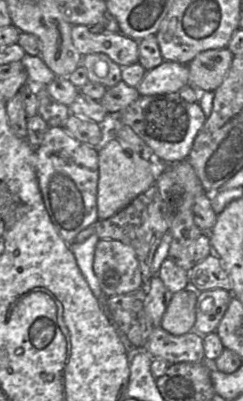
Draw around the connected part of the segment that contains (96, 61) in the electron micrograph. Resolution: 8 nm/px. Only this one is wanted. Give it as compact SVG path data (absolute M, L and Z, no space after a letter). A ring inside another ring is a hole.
M103 53L82 56L81 65L87 69L90 82L100 83L110 88L122 81L122 67Z

